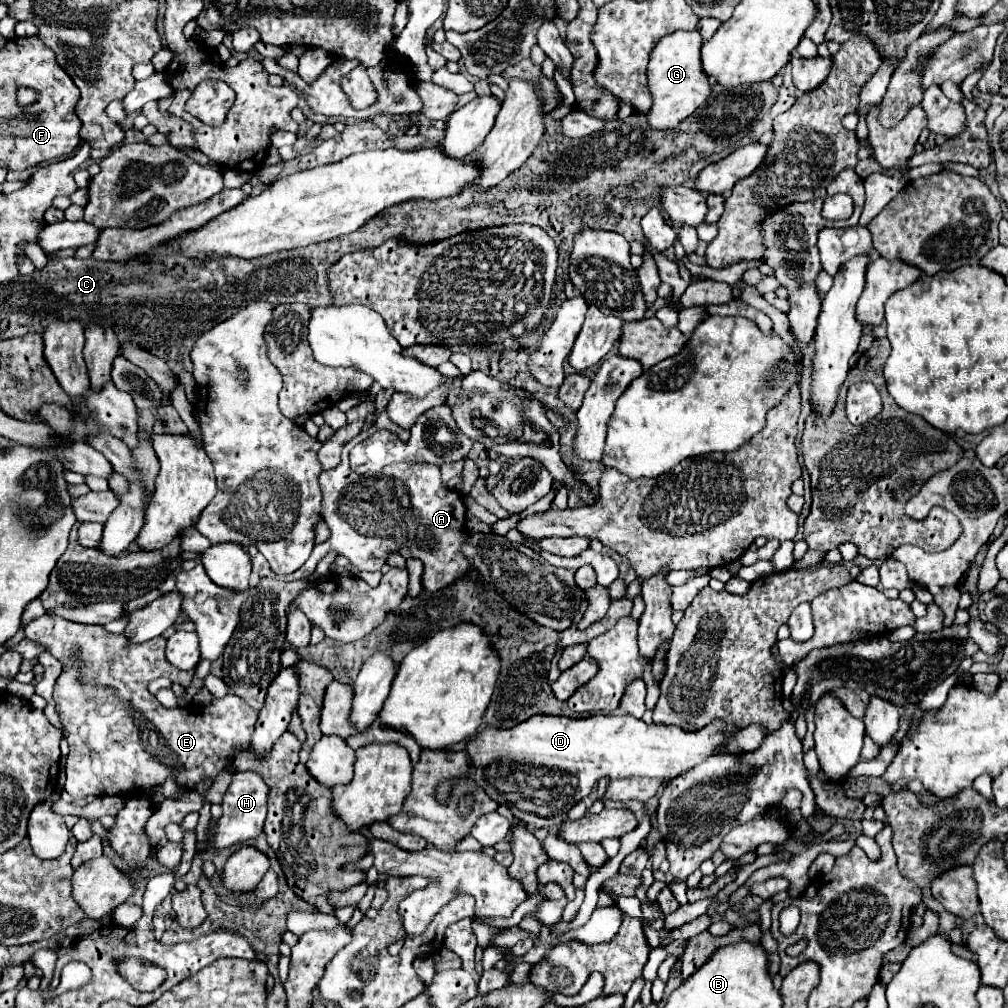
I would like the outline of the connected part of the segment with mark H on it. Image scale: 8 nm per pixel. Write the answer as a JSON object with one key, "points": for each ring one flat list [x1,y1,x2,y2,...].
{"points":[[235,771,233,781,223,797,223,817,215,823,213,849,227,849,231,845,243,845,245,841,255,839,263,831,265,815,267,815,267,793,269,787,261,779,259,773,253,771]]}

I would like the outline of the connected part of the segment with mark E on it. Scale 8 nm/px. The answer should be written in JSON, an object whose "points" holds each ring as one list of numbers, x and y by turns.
{"points":[[43,615,27,625,23,625,25,637,41,643,49,649,49,653,63,663,63,675,55,683,53,699,57,703,57,713,63,723,69,755,67,755,67,781,65,791,73,799,85,799,87,795,117,795,129,793,127,789,151,789,161,785,169,775,177,777,181,787,195,787,203,777,217,777,223,773,229,763,229,755,235,747,247,749,247,739,251,739,251,731,255,731,255,723,259,713,253,711,243,699,229,693,223,699,211,701,207,707,163,707,149,691,147,685,151,679,169,677,175,683,187,687,193,679,193,671,179,671,177,667,169,667,163,657,163,637,155,637,147,643,133,645,123,639,121,633,107,633,99,625,83,625,73,623,61,617]]}

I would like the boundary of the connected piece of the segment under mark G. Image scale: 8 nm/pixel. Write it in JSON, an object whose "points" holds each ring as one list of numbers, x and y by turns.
{"points":[[675,31,663,37,651,51,651,61,647,67,647,85,653,97,653,105,647,113,647,123,655,131,675,129,683,119,687,119,711,93,711,81,699,69,699,53,703,39,697,31]]}

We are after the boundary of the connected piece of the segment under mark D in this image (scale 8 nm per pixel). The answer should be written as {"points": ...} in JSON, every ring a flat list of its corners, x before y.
{"points":[[597,713,585,719,535,715,535,719,527,719,527,723,519,723,519,727,507,731,487,727,471,739,467,751,473,757,471,779,475,779,491,799,507,805,525,825,557,827,567,821,567,811,585,799,601,777,659,777,671,781,709,755,719,753,717,747,737,731,739,729,727,727,723,721,715,721,701,731,683,733,679,727,645,725,631,715]]}

